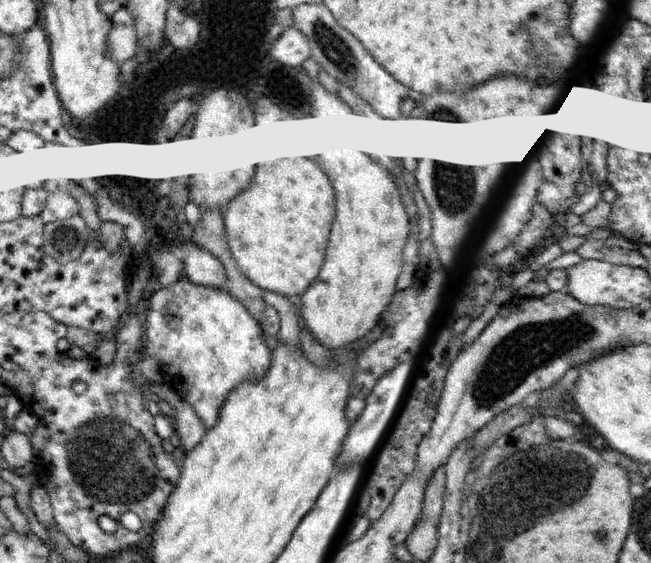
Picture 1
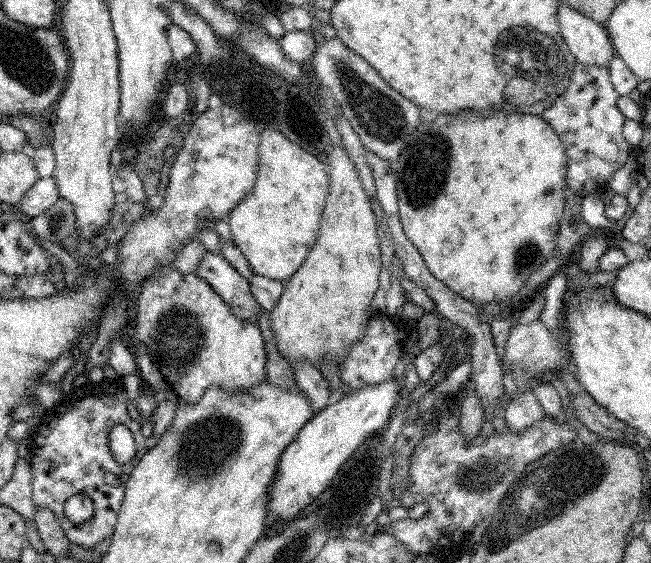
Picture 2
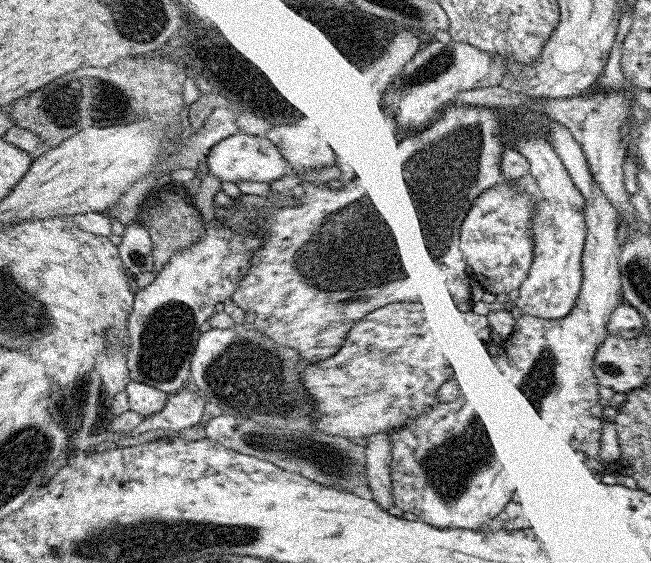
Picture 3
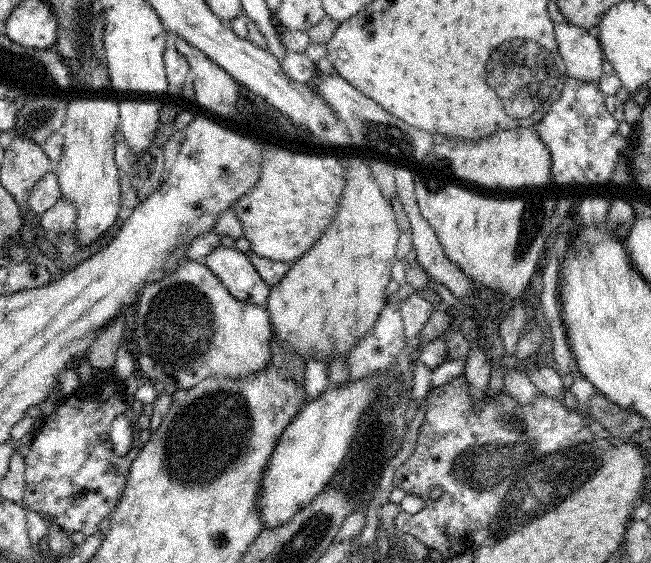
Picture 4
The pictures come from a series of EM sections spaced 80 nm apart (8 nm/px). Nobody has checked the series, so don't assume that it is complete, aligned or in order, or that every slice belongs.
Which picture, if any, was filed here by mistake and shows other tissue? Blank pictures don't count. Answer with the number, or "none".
3

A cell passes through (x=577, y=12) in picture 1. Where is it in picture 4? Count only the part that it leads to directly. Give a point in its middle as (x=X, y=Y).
(x=582, y=56)

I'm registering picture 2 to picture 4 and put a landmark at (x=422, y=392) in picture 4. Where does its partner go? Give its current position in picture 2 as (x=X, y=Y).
(x=417, y=408)

